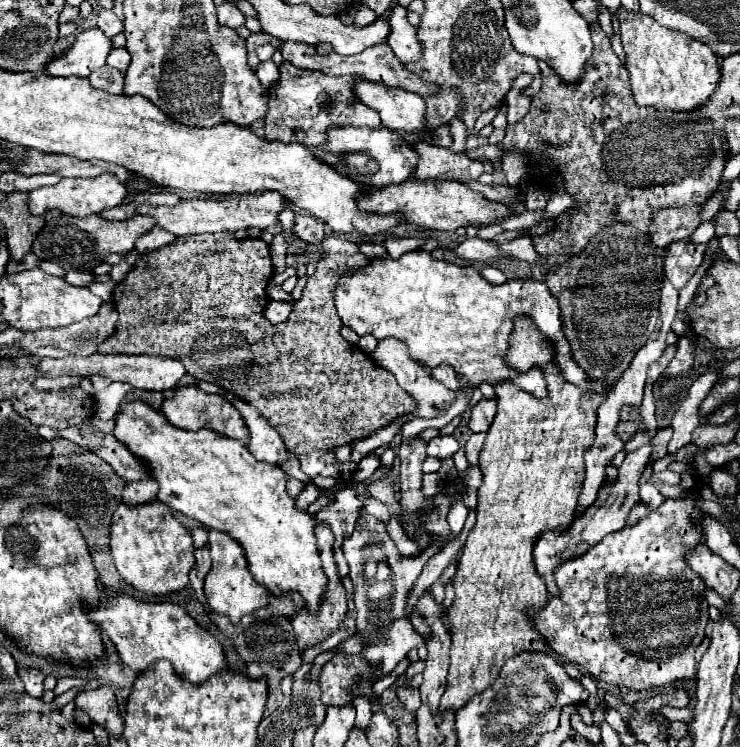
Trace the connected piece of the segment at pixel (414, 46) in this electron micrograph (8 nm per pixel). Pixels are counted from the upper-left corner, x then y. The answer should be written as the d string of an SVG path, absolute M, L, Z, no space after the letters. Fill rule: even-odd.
M395 5L389 13L391 37L387 37L389 47L399 57L401 63L413 63L421 57L421 45L417 41L417 29L407 21L407 9Z

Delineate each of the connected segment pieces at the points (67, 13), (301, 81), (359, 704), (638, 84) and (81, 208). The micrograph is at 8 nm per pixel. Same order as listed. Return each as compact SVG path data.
M65 5L65 7L63 7L63 11L61 11L61 15L59 15L59 21L61 21L61 23L69 23L69 21L75 21L75 23L81 27L85 19L79 15L79 7L71 7L71 5Z
M281 63L279 81L269 89L269 111L265 115L265 139L283 143L319 145L327 139L327 127L381 127L379 113L363 105L353 93L351 77L329 77L319 71Z
M357 697L353 701L353 707L357 711L357 719L355 719L355 727L361 727L365 729L369 725L369 719L371 719L371 703L367 697Z
M619 11L619 35L625 51L625 67L629 71L629 85L637 105L653 105L657 109L691 111L701 107L719 83L719 63L713 51L687 37L685 33L659 25L645 13Z
M103 173L93 179L61 179L61 183L53 185L53 187L35 189L29 193L29 207L35 215L45 213L49 209L61 209L65 215L87 217L91 213L101 213L105 209L121 205L125 197L127 197L125 185L113 173Z

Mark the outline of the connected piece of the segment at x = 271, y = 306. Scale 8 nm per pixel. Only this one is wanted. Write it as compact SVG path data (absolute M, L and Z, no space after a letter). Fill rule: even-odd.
M269 301L267 303L267 307L265 307L265 317L267 317L267 321L271 321L271 323L283 323L283 321L287 321L287 317L289 317L289 313L291 313L291 305L289 303L283 303L283 301Z

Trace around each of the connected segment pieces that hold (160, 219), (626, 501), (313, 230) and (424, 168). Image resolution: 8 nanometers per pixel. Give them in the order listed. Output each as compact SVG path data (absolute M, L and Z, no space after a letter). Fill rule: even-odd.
M267 191L255 197L237 197L237 199L181 199L175 207L153 207L153 205L139 205L135 213L149 215L155 219L155 225L173 233L175 237L195 235L195 233L217 233L217 231L243 231L249 227L267 229L277 223L277 217L283 209L291 203L283 199L275 191Z
M645 445L625 457L623 465L619 467L617 481L601 487L599 499L591 507L595 511L587 511L583 517L577 517L573 521L573 531L569 529L561 535L559 533L543 533L539 537L539 541L535 543L535 549L533 549L533 559L535 559L537 573L545 579L549 591L555 591L555 577L553 577L555 565L561 565L563 561L567 561L571 557L581 557L583 553L587 553L587 549L595 547L605 535L617 533L625 527L625 519L627 519L627 513L631 511L631 505L635 505L639 501L639 479L649 463L649 453L651 453L651 445Z
M297 213L295 215L295 225L293 225L293 235L299 237L305 243L321 243L325 237L323 231L323 223L317 221L315 217L307 215L307 213Z
M419 141L419 145L425 145L425 151L421 147L421 161L419 161L419 173L415 173L417 179L451 179L451 181L475 181L481 173L493 173L491 163L469 159L467 155L453 153L451 149L429 145L427 141Z

